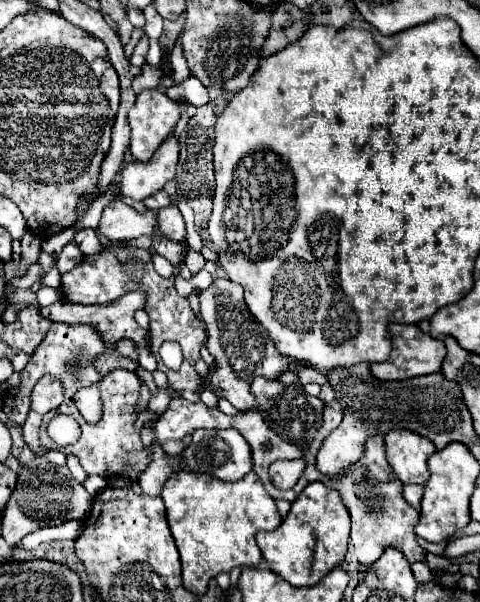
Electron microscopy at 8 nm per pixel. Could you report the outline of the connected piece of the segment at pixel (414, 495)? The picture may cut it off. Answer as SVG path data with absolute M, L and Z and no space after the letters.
M404 485L404 499L416 509L422 501L422 493L424 493L424 485Z

